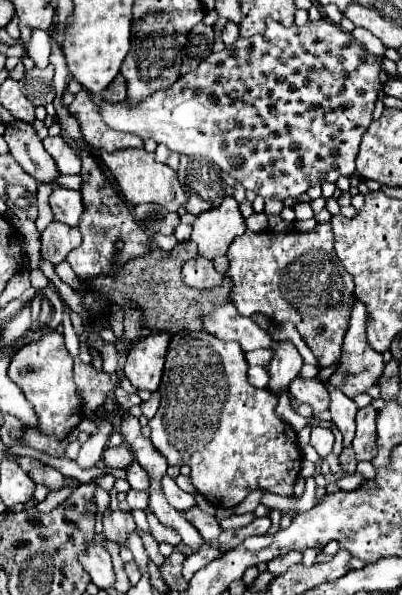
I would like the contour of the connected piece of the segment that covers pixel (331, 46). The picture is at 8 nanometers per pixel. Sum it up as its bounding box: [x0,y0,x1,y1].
[90,18,382,200]

